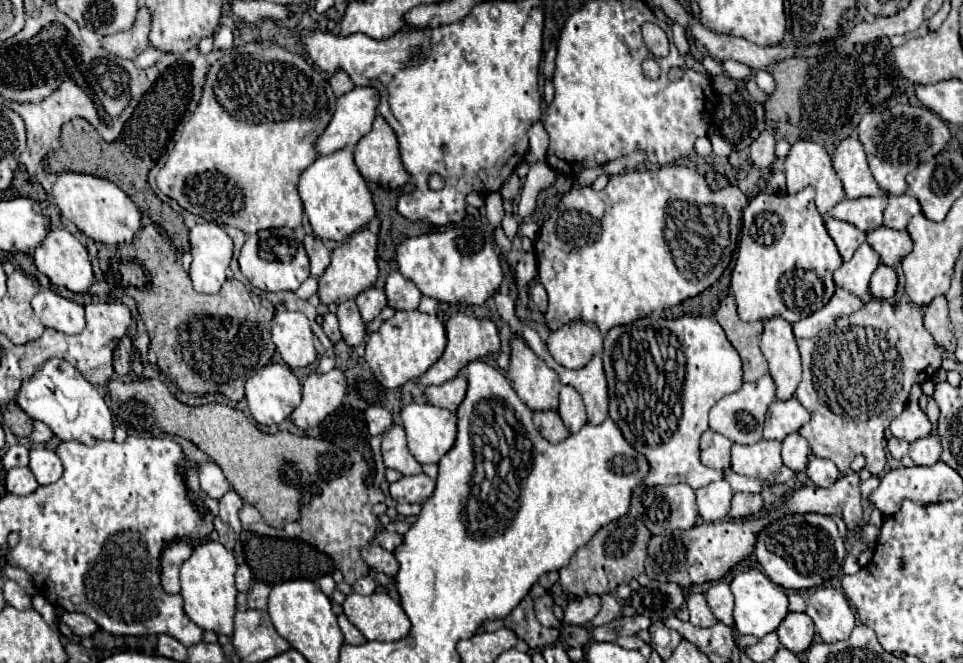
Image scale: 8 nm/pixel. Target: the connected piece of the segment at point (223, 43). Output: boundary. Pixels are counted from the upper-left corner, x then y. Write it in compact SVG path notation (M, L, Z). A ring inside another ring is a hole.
M221 25L221 27L217 29L217 33L213 35L213 47L215 47L215 49L223 49L223 51L231 49L231 47L233 47L233 31L231 31L229 27Z

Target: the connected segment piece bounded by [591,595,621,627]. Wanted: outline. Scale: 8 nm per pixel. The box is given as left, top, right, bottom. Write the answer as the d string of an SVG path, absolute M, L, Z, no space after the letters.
M603 595L603 605L601 605L601 611L597 613L597 617L591 621L593 627L599 627L599 625L605 625L609 621L613 621L619 613L621 613L621 607L617 603L617 599L613 595Z

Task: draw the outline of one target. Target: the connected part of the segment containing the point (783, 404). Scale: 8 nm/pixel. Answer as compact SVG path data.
M795 397L789 401L775 401L769 405L765 417L763 439L783 441L789 433L795 433L807 421L809 421L809 413Z

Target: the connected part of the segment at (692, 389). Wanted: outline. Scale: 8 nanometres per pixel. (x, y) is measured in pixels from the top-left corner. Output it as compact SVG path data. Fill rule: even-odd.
M649 317L645 319L639 319L635 323L629 323L629 325L619 325L619 327L613 327L607 337L605 337L605 347L603 347L603 367L605 367L605 377L607 377L607 385L609 385L609 417L617 423L617 427L621 429L623 437L627 439L627 443L643 453L649 461L649 473L647 477L643 479L645 485L673 485L673 483L685 483L689 485L691 489L699 489L699 487L705 487L709 485L711 481L715 479L723 479L724 471L716 471L715 469L709 469L705 465L701 465L699 461L699 437L705 429L709 429L709 423L707 423L707 415L709 415L709 409L725 395L729 393L735 393L743 381L741 381L741 357L739 353L733 349L733 345L729 343L729 339L725 337L721 325L711 319L711 317L679 317L679 319L659 319L659 321L653 321ZM681 359L685 359L685 381L683 381L683 395L681 395Z

